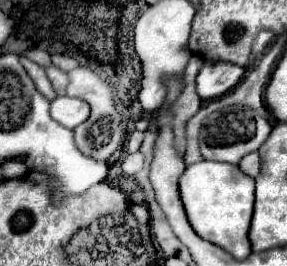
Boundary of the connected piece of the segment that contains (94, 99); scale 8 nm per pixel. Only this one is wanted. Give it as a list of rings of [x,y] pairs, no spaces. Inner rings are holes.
[[[81,53],[75,55],[53,55],[53,65],[57,65],[63,71],[71,71],[73,69],[69,73],[67,95],[69,97],[79,97],[79,99],[87,101],[89,107],[91,107],[89,119],[85,123],[81,123],[79,127],[75,127],[75,143],[77,143],[79,151],[83,151],[85,155],[91,155],[93,159],[107,161],[123,145],[123,139],[125,139],[125,131],[119,127],[121,125],[121,115],[117,113],[117,109],[113,105],[111,85],[107,81],[103,81],[93,69],[83,65],[83,55]]]

